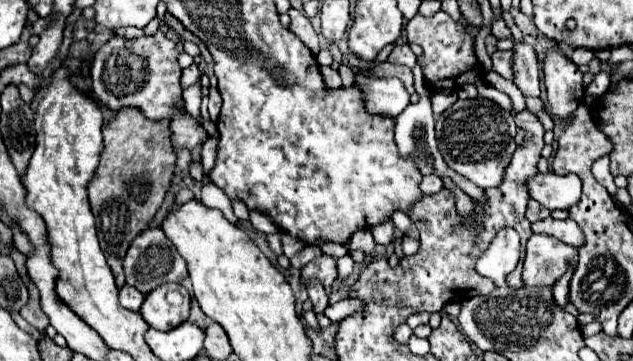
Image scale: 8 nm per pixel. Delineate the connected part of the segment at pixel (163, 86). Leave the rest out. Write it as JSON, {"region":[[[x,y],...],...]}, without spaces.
{"region":[[[160,29],[154,35],[144,35],[138,39],[126,39],[114,35],[96,53],[90,69],[90,79],[92,79],[94,95],[110,109],[118,111],[122,107],[134,107],[142,111],[146,119],[152,121],[168,119],[172,145],[176,149],[192,151],[204,145],[208,133],[190,113],[186,113],[180,107],[184,103],[182,87],[180,87],[180,65],[178,65],[180,53],[184,53],[184,37],[174,41]]]}

